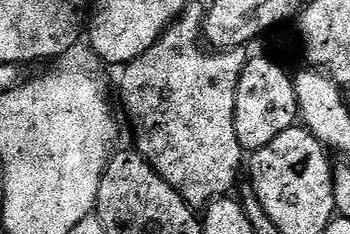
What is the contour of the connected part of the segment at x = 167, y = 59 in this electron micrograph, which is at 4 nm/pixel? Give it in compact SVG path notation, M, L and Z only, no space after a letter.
M175 22L170 25L168 32L169 34L159 38L146 53L140 54L138 58L121 69L122 92L126 95L126 108L130 111L130 120L134 123L134 132L138 135L138 144L136 144L138 153L154 167L156 174L160 174L160 178L164 178L164 182L168 182L168 186L172 186L172 190L176 190L176 194L180 194L180 198L184 198L186 204L195 210L202 210L205 209L207 204L211 204L213 200L229 197L233 193L230 191L233 190L234 183L238 180L238 171L241 168L243 171L244 168L244 153L240 146L240 138L236 138L236 118L234 115L236 114L236 90L248 56L242 50L210 50L208 51L209 53L174 52L174 40L170 35L182 36L185 34L186 28L182 25L182 22Z

